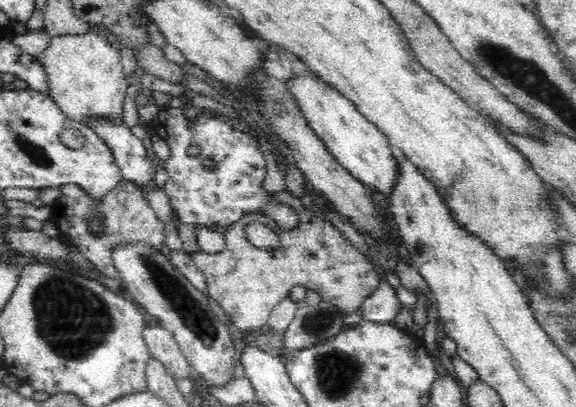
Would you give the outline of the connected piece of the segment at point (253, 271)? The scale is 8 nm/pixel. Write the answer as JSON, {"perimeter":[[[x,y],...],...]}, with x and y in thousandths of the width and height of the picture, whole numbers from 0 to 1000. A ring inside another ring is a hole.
{"perimeter":[[[493,464],[474,474],[472,491],[514,514],[521,541],[516,563],[488,568],[460,521],[443,518],[425,526],[424,536],[387,565],[391,614],[370,627],[349,617],[332,627],[359,688],[365,727],[387,757],[399,789],[425,813],[464,803],[470,762],[502,730],[512,703],[547,713],[557,737],[582,749],[599,776],[620,767],[630,740],[653,717],[661,695],[646,644],[583,565],[569,536],[547,531],[543,516],[531,511],[502,469]],[[439,545],[453,545],[477,568],[484,602],[464,614],[439,604],[427,575],[429,555]]]}

